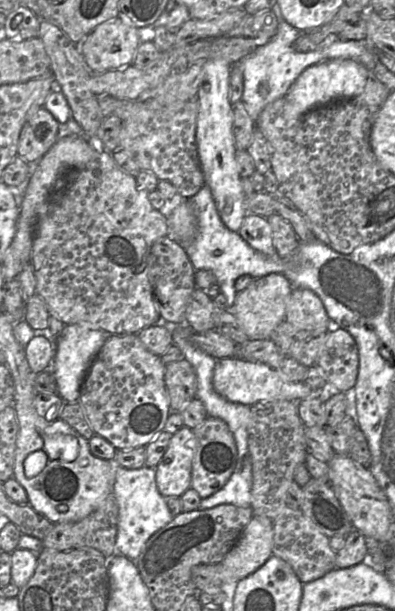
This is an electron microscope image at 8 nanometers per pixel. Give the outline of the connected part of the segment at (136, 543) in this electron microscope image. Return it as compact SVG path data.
M116 466L113 494L119 507L116 553L136 561L148 539L172 521L174 516L167 506L166 498L157 488L155 468L143 466L138 469L126 469Z

